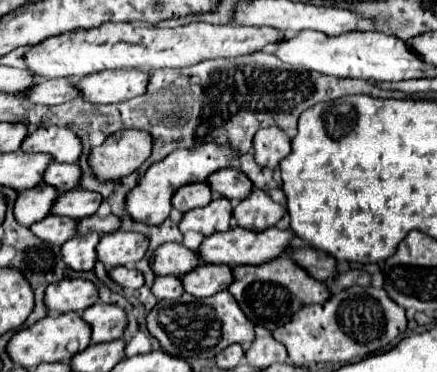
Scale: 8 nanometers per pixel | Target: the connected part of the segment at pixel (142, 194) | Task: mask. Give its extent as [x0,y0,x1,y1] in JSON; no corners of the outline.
[124,144,236,224]

